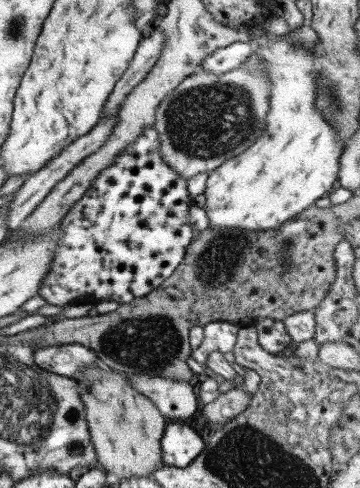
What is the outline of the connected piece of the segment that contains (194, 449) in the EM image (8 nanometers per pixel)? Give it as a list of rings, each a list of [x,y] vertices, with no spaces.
[[[172,421],[164,426],[160,447],[163,465],[185,468],[202,451],[204,444],[195,429]]]

